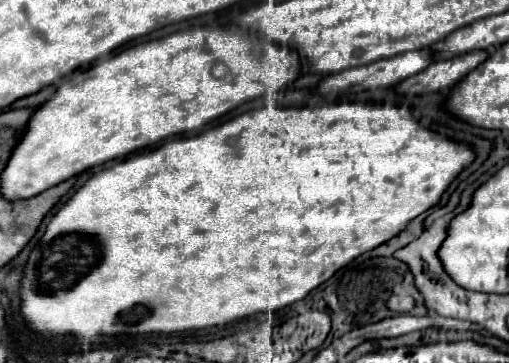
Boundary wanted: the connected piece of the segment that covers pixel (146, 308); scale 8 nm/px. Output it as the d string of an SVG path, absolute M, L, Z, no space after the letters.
M317 104L305 108L273 108L251 110L235 116L219 126L213 126L195 136L167 140L165 144L133 154L111 168L91 176L51 218L39 248L33 248L23 268L19 284L21 318L41 336L75 334L81 338L119 336L119 334L149 334L149 332L187 332L247 318L257 312L275 312L293 302L303 300L313 288L329 280L339 268L355 260L359 254L377 248L397 236L409 220L435 206L453 182L453 178L473 162L471 146L447 140L441 134L425 130L407 106L389 104Z

